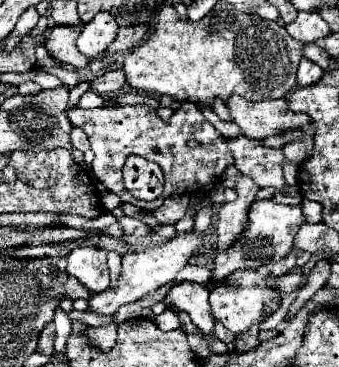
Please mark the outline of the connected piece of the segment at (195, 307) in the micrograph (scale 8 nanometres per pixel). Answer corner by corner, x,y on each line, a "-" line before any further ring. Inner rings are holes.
177,283
171,287
168,295
164,298
163,303
169,308
172,305
179,310
187,312
191,320
201,331
207,335
213,333
213,313
209,307
209,291
203,285
197,283

